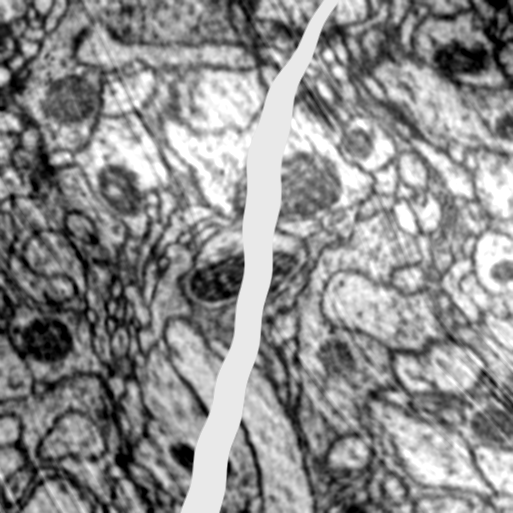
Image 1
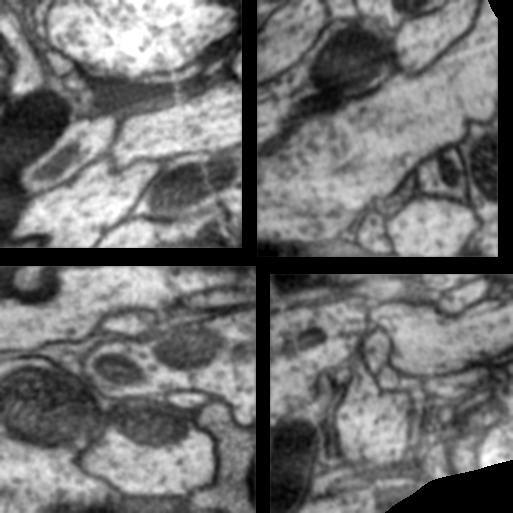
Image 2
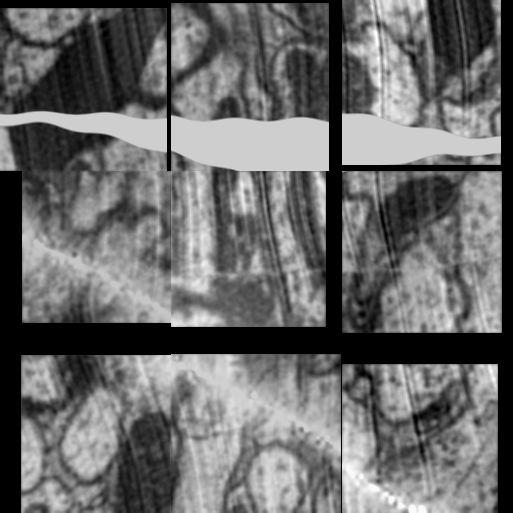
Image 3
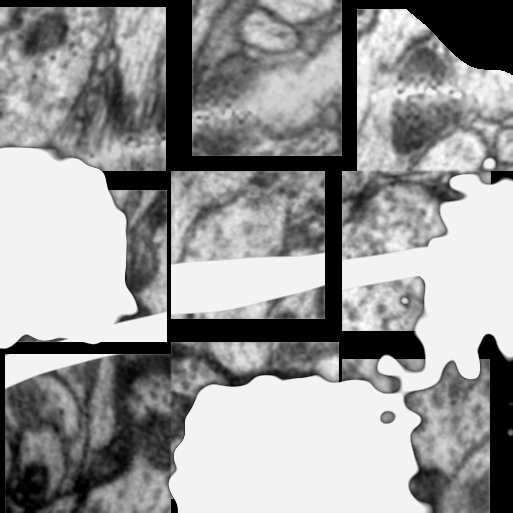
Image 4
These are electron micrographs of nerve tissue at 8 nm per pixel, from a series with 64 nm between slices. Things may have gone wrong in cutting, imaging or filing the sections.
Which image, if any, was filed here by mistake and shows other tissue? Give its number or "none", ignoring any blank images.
1

